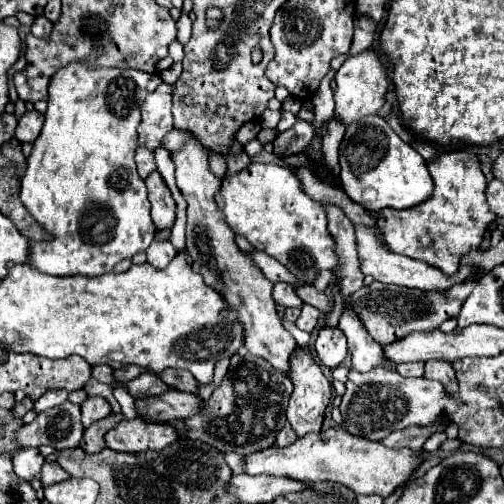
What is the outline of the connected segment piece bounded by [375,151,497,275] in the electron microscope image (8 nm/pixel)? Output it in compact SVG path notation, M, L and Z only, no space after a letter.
M467 151L443 153L437 161L429 163L429 173L435 181L435 191L433 191L431 199L427 199L425 203L421 203L417 207L409 207L409 209L401 209L401 211L395 211L395 209L377 211L375 221L377 221L377 227L383 231L383 237L393 253L401 253L411 259L425 261L425 263L437 267L439 271L443 271L445 275L455 275L455 271L459 271L459 263L461 263L463 255L477 251L481 247L483 235L489 229L489 225L497 219L497 215L489 211L487 195L485 195L487 179L481 171L481 163L479 163L477 155L467 153Z

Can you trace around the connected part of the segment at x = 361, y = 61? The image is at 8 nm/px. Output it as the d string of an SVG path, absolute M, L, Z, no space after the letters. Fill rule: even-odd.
M369 49L369 51L363 51L359 55L355 55L355 57L345 59L345 63L341 65L341 69L335 75L335 81L337 81L337 89L333 91L335 117L345 127L355 123L355 119L375 115L385 103L385 93L387 93L389 81L387 81L383 63L379 61L379 55L375 53L375 49Z

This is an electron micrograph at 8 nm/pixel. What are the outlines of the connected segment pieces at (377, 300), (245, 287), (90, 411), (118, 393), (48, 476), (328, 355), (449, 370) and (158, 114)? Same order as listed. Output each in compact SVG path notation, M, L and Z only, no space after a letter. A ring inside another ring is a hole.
M467 279L467 283L457 283L455 287L451 287L451 291L415 291L411 287L395 287L373 281L371 285L355 291L349 299L349 305L355 315L359 315L359 321L363 321L363 327L369 331L369 335L377 343L389 345L415 331L437 331L443 321L457 317L459 307L463 307L475 283L479 283L479 279Z
M189 141L179 153L171 153L175 161L175 177L177 187L181 189L183 197L187 199L187 251L193 261L199 265L199 273L209 287L221 293L223 301L233 307L239 315L243 325L243 345L249 349L251 355L257 355L269 361L279 373L289 377L289 363L291 355L301 347L293 339L293 335L283 327L281 317L277 313L277 305L271 297L273 283L251 263L251 255L241 251L235 243L235 233L227 227L217 203L215 195L221 189L221 179L217 179L209 171L207 155L203 153L201 143Z
M87 397L87 401L81 405L81 413L83 413L83 425L89 427L95 421L107 417L111 413L111 405L107 403L105 397Z
M115 389L113 391L113 395L115 395L115 399L119 401L119 405L121 405L121 411L123 411L123 415L127 417L127 419L137 419L139 417L139 413L137 413L137 409L135 409L135 399L127 393L127 391L123 391L123 389Z
M45 461L43 467L41 467L41 483L43 483L43 487L49 487L49 485L59 483L59 481L65 481L67 477L69 477L69 473L63 471L59 467L59 463L55 463L55 461Z
M323 327L315 341L315 349L323 365L337 367L347 355L347 337L339 327Z
M427 361L427 363L425 363L425 377L443 383L443 387L445 387L447 393L459 391L459 389L457 389L459 385L457 385L455 369L453 369L451 363L447 363L447 361Z
M161 83L151 95L147 95L141 109L141 123L137 127L139 145L155 149L163 141L163 137L173 129L171 93L173 87Z

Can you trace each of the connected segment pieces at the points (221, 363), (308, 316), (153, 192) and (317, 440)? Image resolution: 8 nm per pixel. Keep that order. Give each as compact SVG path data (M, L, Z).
M220 359L214 368L214 375L213 375L213 385L215 385L215 388L219 387L221 385L221 381L223 380L223 377L227 374L227 371L229 370L230 365L230 359Z
M303 305L303 307L301 307L301 315L299 315L299 319L295 321L295 325L297 325L299 329L311 333L311 331L315 329L317 321L319 321L319 315L321 315L319 309L315 309L313 305Z
M153 171L145 179L145 185L147 185L147 191L149 191L153 223L157 225L157 229L173 227L173 221L175 221L175 201L171 197L171 191L165 185L163 177L159 175L159 171Z
M339 427L321 433L309 433L289 447L273 445L245 457L245 473L249 475L275 475L303 483L335 481L353 489L359 495L379 495L383 499L389 497L399 485L403 485L417 465L417 453L409 449L389 449L383 443L349 435Z

